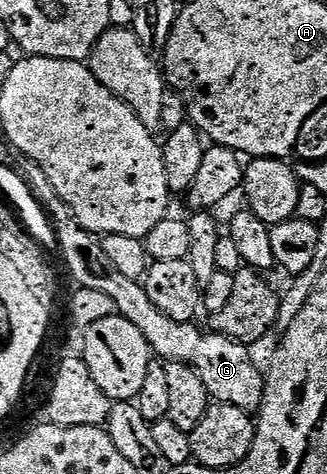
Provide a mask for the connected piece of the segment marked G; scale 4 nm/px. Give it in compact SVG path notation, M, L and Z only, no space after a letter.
M33 166L27 169L26 176L30 179L39 202L54 215L54 232L58 235L59 246L62 247L62 260L66 263L71 278L75 280L73 283L88 290L101 290L108 294L108 298L112 298L114 303L115 313L132 322L132 326L136 326L136 330L144 334L155 357L166 362L186 364L192 370L196 370L196 374L200 374L200 382L208 386L211 401L231 404L251 414L257 413L262 406L266 377L263 369L258 369L257 362L250 357L250 352L246 349L249 347L241 340L233 340L213 330L201 332L196 326L197 323L176 322L168 318L168 314L156 310L156 306L152 306L152 300L148 298L145 287L139 281L120 274L120 270L112 266L108 254L104 254L99 237L84 230L84 226L80 226L72 210L56 194L44 170Z

